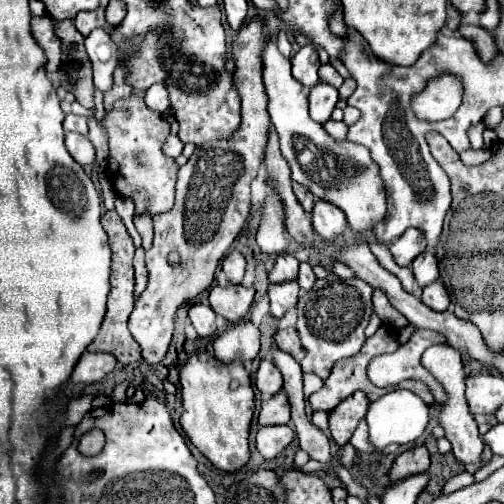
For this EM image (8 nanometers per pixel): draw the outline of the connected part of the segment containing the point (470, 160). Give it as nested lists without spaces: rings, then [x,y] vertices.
[[[469,148],[469,150],[465,150],[463,154],[461,154],[461,160],[463,160],[463,164],[467,164],[467,166],[473,166],[473,164],[481,164],[481,162],[485,162],[487,158],[489,158],[489,150],[487,148],[481,148],[481,150],[473,150],[473,148]]]

